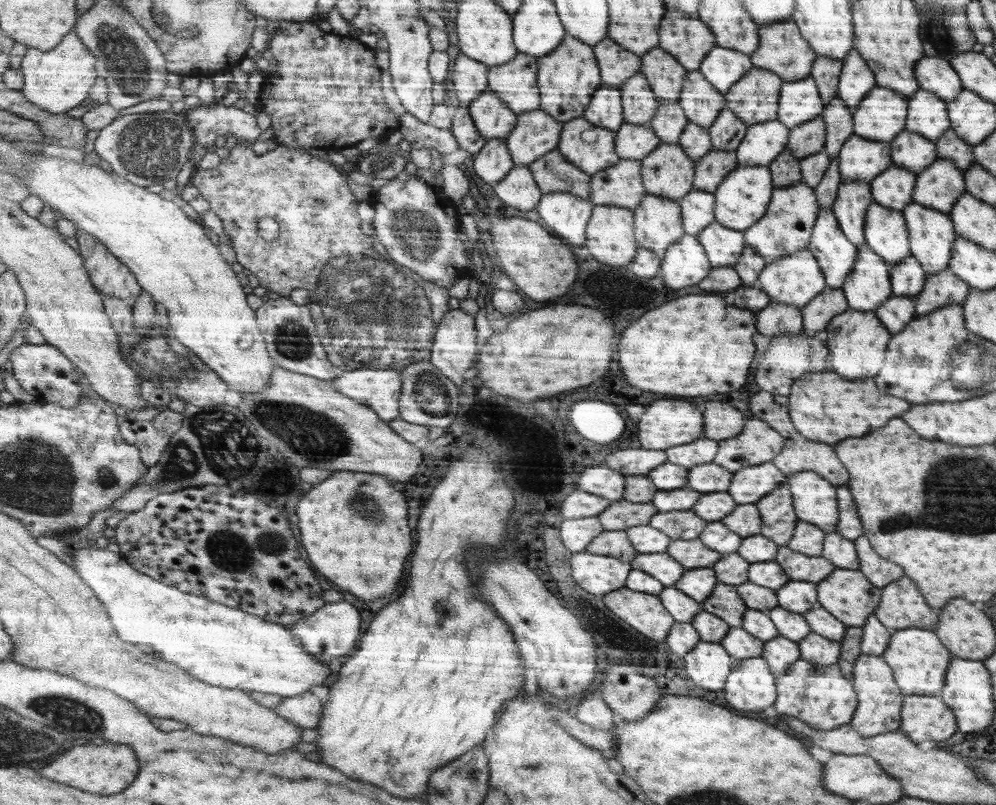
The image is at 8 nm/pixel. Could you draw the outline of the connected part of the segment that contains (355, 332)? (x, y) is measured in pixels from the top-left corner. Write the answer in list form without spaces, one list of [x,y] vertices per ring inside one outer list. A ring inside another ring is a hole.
[[[237,143],[237,146],[231,149],[230,155],[224,157],[220,166],[214,169],[196,170],[192,175],[191,183],[198,186],[202,196],[212,204],[212,211],[223,221],[225,235],[230,238],[237,252],[237,262],[258,278],[260,286],[271,292],[276,292],[282,297],[290,297],[292,290],[295,288],[305,288],[309,291],[310,302],[307,306],[312,312],[314,322],[317,323],[317,335],[322,336],[322,343],[325,344],[326,350],[329,350],[329,361],[334,362],[333,365],[338,366],[342,373],[358,370],[362,366],[382,366],[382,370],[400,370],[398,366],[410,366],[410,362],[422,362],[422,359],[430,361],[433,356],[433,344],[437,328],[441,324],[446,311],[450,309],[448,301],[451,296],[448,294],[446,287],[438,286],[436,283],[422,278],[422,275],[397,264],[388,255],[384,256],[384,254],[374,250],[374,235],[366,236],[360,228],[360,224],[362,224],[360,218],[358,218],[360,200],[356,200],[356,196],[348,188],[346,180],[336,170],[336,166],[330,164],[330,160],[325,157],[314,157],[304,148],[287,147],[282,144],[278,144],[274,150],[257,155],[252,150],[251,145]],[[264,216],[270,216],[280,224],[280,236],[274,241],[263,240],[258,235],[258,224],[260,218],[264,218]]]

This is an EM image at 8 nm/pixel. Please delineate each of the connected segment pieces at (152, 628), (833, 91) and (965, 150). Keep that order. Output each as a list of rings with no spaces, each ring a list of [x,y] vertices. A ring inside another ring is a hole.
[[[91,546],[72,547],[74,568],[84,582],[96,590],[106,606],[122,640],[153,651],[164,660],[178,664],[195,678],[213,686],[238,688],[279,696],[299,696],[316,684],[324,684],[330,668],[316,660],[290,634],[287,626],[274,624],[240,610],[212,601],[202,595],[188,594],[136,569],[119,552]]]
[[[817,56],[813,63],[812,78],[817,83],[822,102],[830,104],[838,92],[839,76],[842,72],[843,61],[828,56]]]
[[[952,128],[946,130],[938,140],[935,141],[937,158],[948,158],[956,164],[958,170],[965,172],[975,163],[973,146],[964,142]]]

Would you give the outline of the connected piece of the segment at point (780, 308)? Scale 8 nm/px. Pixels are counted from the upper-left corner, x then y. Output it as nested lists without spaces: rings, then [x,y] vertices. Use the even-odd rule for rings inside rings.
[[[770,302],[766,308],[758,311],[758,333],[778,337],[796,335],[802,330],[802,316],[798,306]]]

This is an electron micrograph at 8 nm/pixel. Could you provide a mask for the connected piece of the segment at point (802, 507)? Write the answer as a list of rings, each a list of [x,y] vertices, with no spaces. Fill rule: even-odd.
[[[802,471],[786,475],[784,484],[792,491],[799,520],[814,523],[825,532],[836,532],[840,508],[837,488],[829,479],[812,471]]]

